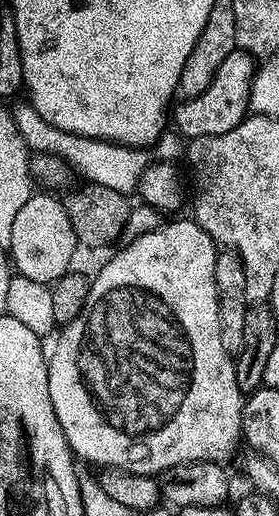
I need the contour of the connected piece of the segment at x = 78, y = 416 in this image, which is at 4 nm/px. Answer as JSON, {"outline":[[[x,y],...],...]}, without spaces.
{"outline":[[[168,219],[157,230],[153,230],[149,234],[141,234],[141,238],[130,241],[123,247],[127,248],[121,249],[96,276],[93,276],[82,310],[72,321],[62,325],[61,331],[58,333],[59,341],[56,342],[52,352],[50,349],[47,362],[49,398],[53,402],[57,422],[61,422],[61,430],[69,442],[72,453],[88,465],[100,464],[99,468],[103,470],[120,468],[133,474],[155,478],[173,466],[198,460],[226,465],[227,459],[235,452],[235,443],[240,443],[241,440],[245,394],[237,386],[237,374],[232,353],[227,352],[221,342],[217,286],[213,278],[217,251],[215,239],[209,234],[205,234],[205,230],[201,230],[201,226],[196,224],[194,219]]]}

